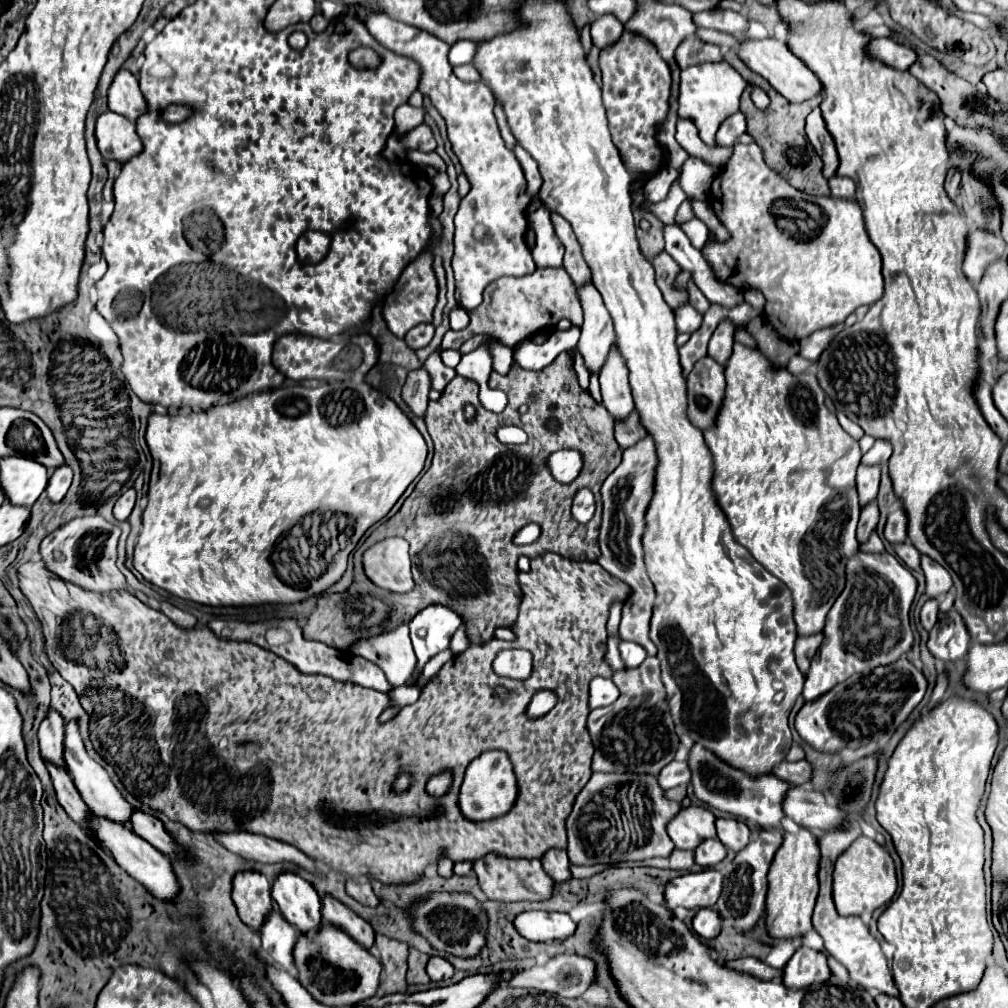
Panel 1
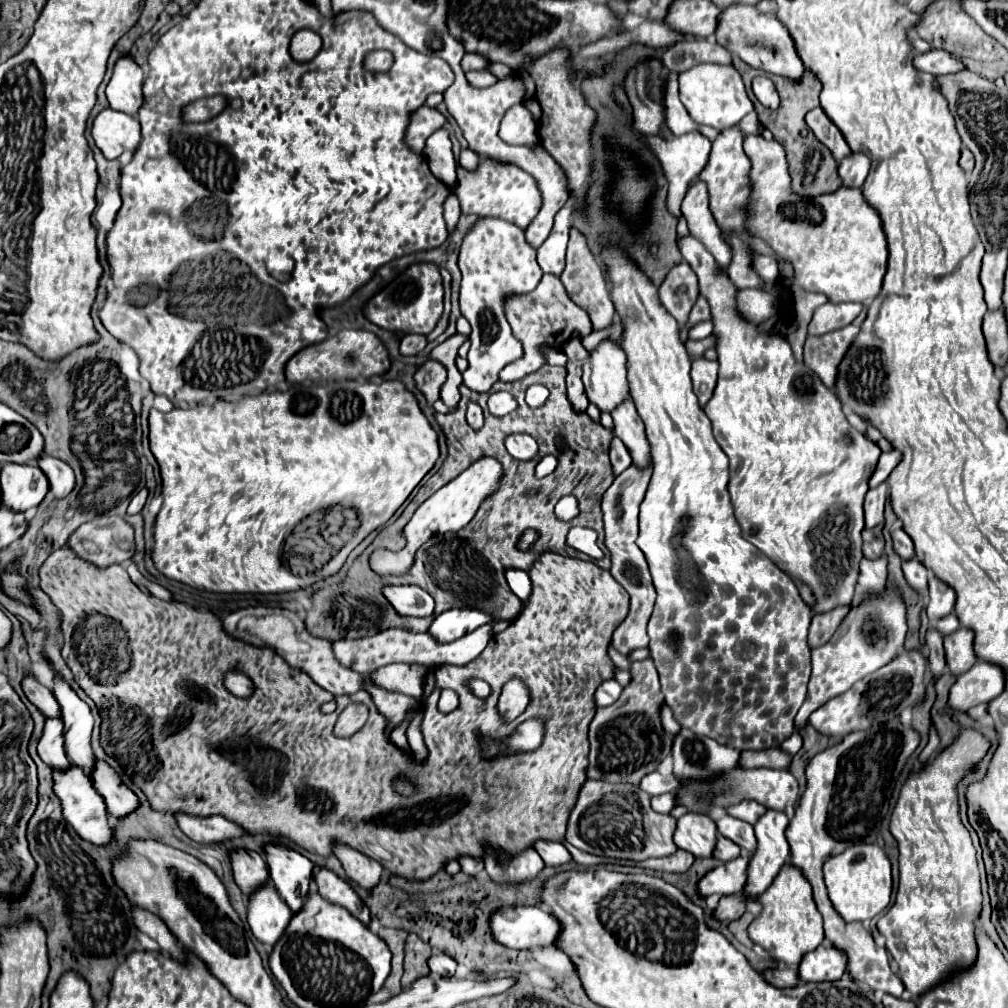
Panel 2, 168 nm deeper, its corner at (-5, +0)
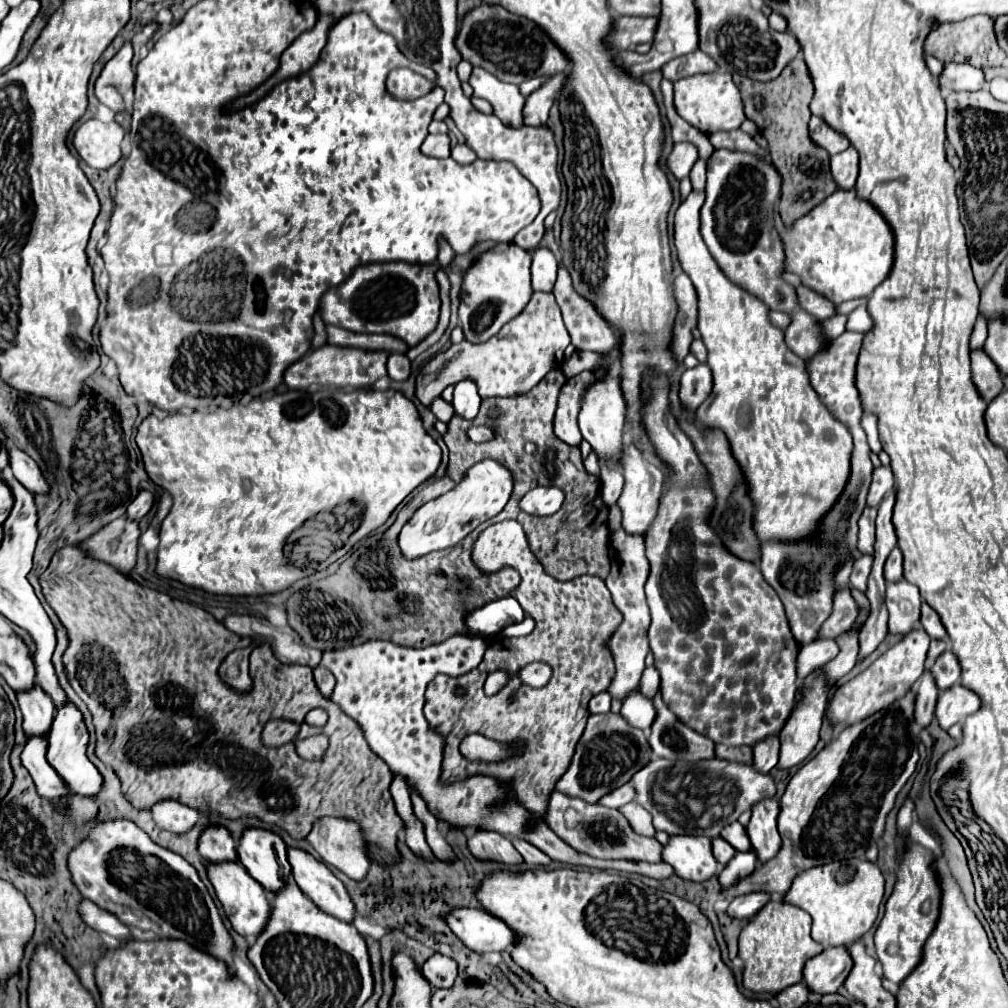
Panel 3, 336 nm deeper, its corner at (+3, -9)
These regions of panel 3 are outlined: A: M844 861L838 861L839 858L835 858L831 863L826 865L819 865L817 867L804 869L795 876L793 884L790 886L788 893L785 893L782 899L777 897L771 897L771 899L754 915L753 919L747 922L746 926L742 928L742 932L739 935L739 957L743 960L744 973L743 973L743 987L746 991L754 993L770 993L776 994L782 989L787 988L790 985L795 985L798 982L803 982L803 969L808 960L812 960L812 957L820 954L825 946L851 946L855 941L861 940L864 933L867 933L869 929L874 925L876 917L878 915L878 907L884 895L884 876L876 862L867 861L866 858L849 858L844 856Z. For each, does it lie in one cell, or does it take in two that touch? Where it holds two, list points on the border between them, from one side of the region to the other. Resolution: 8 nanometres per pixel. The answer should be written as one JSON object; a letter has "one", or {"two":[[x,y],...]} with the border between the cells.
{"A":{"two":[[782,898],[786,903],[795,904],[808,915],[810,918],[810,934],[824,946]]}}

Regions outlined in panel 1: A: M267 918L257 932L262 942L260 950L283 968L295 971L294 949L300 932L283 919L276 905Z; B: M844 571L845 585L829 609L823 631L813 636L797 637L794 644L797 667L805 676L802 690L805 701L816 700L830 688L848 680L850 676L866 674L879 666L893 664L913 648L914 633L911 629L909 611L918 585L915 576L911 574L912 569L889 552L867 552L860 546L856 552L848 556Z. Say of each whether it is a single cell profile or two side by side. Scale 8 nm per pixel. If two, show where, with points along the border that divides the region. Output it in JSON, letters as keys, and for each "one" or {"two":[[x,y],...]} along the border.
{"A":"one","B":{"two":[[822,632],[823,636],[820,646],[810,660],[805,676]]}}

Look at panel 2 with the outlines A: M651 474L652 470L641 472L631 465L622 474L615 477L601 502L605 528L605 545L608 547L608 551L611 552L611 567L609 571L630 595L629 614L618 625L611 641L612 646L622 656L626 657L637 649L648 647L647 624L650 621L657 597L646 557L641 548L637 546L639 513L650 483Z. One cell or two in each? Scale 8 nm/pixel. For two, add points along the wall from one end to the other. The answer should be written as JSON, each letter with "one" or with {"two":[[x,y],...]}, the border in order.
{"A":"one"}

